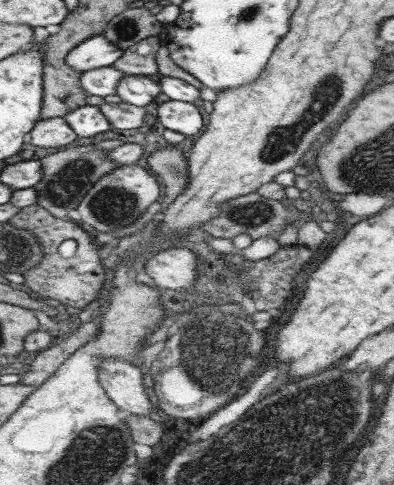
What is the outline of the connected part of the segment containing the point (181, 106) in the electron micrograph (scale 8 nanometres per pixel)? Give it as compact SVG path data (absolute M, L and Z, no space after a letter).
M172 100L163 102L157 108L157 118L167 129L185 134L197 135L204 130L204 116L192 102Z

